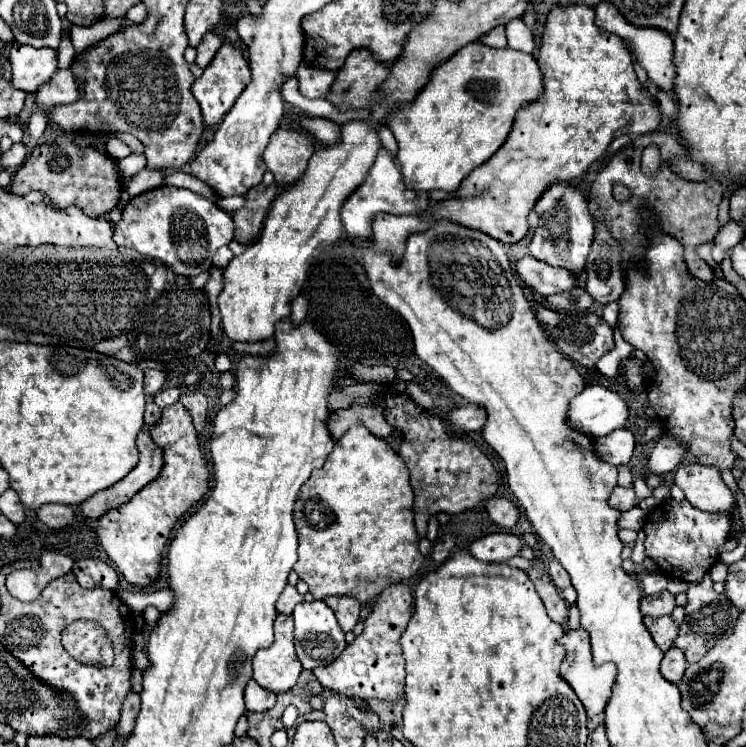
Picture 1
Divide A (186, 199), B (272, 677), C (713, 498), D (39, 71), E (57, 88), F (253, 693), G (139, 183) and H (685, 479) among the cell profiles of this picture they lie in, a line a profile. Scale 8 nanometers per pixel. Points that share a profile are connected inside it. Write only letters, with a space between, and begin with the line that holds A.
A
B
C H
D
E
F
G

